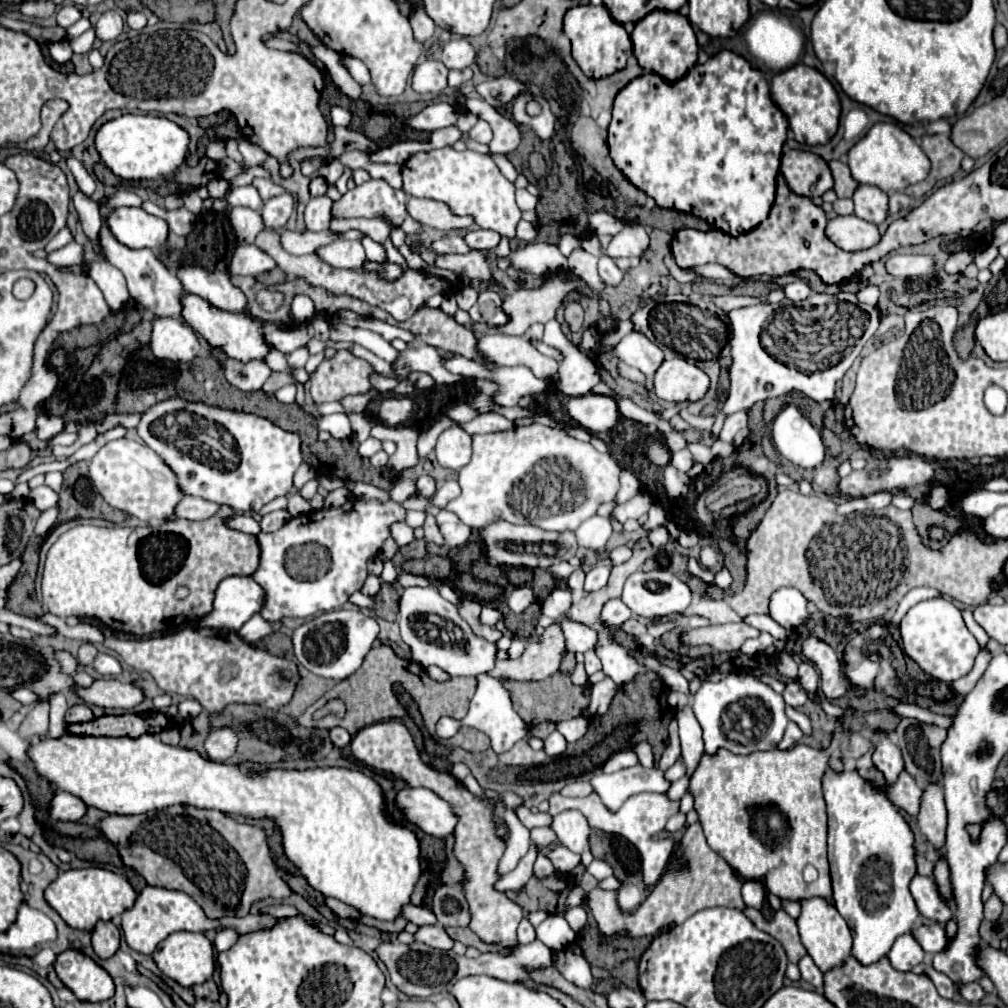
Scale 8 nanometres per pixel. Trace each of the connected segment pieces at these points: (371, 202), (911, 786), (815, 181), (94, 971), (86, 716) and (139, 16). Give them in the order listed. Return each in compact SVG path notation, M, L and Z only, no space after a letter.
M368 180L362 186L348 190L340 200L334 202L332 216L337 218L376 218L386 216L392 224L400 226L406 218L406 194L390 188L384 180Z
M902 772L900 776L898 776L898 782L890 788L890 790L886 790L886 794L890 796L890 800L898 806L898 808L902 808L902 810L906 810L908 814L912 814L912 816L918 816L918 812L920 812L920 804L922 804L922 788L916 784L916 780L910 776L910 774L906 774L906 772Z
M806 150L784 152L780 170L790 190L800 196L816 198L832 190L834 186L834 178L832 178L828 162L820 158L818 154L812 154Z
M66 950L58 954L54 968L66 988L70 988L80 1000L102 1002L114 996L112 976L82 952Z
M78 704L78 706L72 706L68 712L66 712L66 720L68 722L88 722L92 720L92 712L86 704Z
M128 12L126 22L132 30L142 30L146 26L146 16L142 12Z

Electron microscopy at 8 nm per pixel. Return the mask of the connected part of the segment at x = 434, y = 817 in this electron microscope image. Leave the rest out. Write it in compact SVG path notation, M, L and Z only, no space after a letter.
M404 788L396 794L396 804L408 822L436 838L452 836L460 820L450 802L428 788Z

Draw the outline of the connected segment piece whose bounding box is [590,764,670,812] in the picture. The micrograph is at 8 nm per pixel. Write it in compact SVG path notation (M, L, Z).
M640 764L612 774L604 774L601 769L595 769L590 782L610 812L618 812L632 794L668 792L670 788L670 780L664 778L660 768L644 768Z

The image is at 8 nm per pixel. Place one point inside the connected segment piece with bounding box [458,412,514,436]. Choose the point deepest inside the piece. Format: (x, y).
(490, 422)

